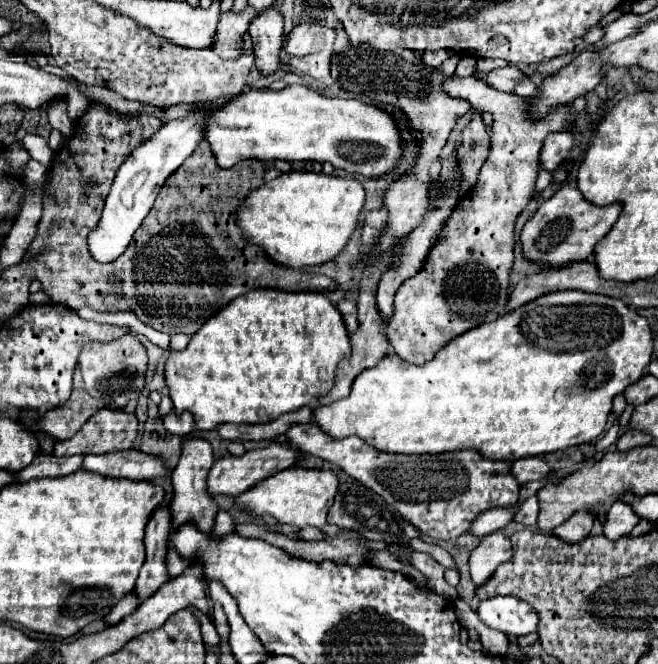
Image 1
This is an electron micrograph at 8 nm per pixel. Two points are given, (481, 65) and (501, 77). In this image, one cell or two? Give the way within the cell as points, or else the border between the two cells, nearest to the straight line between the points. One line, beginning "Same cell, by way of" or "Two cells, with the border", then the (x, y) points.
Two cells, with the border (477, 73), (485, 74), (491, 72), (493, 69), (503, 68), (504, 66), (509, 65)

